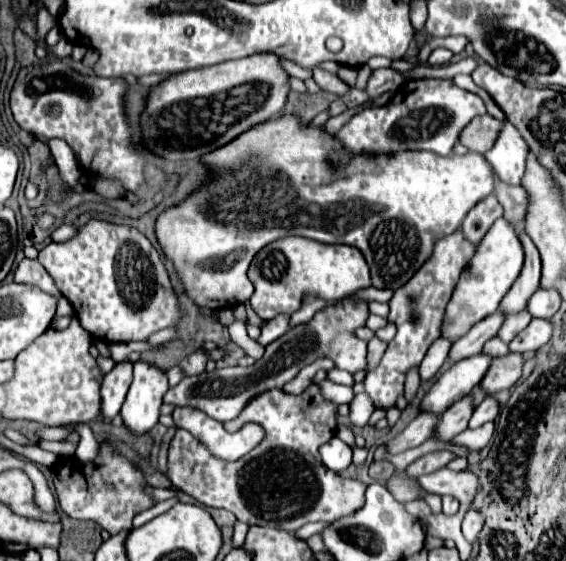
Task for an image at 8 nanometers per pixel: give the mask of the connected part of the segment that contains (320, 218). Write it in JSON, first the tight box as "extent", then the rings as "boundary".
{"extent":[157,115,495,311],"boundary":[[[285,115],[285,117],[279,117],[279,119],[271,119],[267,123],[261,123],[249,131],[245,131],[243,135],[239,135],[237,139],[233,139],[231,143],[211,151],[211,155],[203,157],[203,161],[211,163],[213,167],[221,169],[219,177],[201,187],[199,191],[195,191],[185,203],[177,205],[177,207],[171,207],[167,209],[165,213],[161,213],[157,217],[157,239],[165,251],[165,255],[173,261],[179,277],[183,279],[183,285],[187,289],[187,295],[201,307],[207,307],[211,311],[217,311],[217,309],[225,309],[225,307],[233,307],[233,305],[239,305],[239,303],[247,303],[249,297],[253,295],[253,283],[249,281],[247,277],[247,269],[253,261],[253,257],[271,241],[275,239],[283,239],[283,237],[289,237],[289,235],[297,235],[297,237],[307,237],[307,239],[313,239],[313,241],[319,241],[319,243],[343,243],[343,245],[353,245],[357,247],[363,257],[367,259],[369,267],[371,267],[371,279],[373,279],[373,287],[379,287],[379,289],[399,289],[403,287],[403,283],[407,283],[407,279],[411,279],[411,275],[415,275],[415,271],[419,271],[419,267],[431,257],[431,251],[433,251],[433,245],[437,239],[441,237],[447,237],[451,233],[455,233],[463,219],[467,217],[467,211],[471,211],[471,207],[475,207],[475,203],[479,203],[479,199],[485,199],[487,195],[491,195],[495,191],[495,181],[493,181],[493,167],[491,163],[479,155],[479,153],[467,153],[463,157],[459,155],[449,155],[449,157],[439,157],[435,153],[427,153],[427,151],[403,151],[403,153],[395,153],[391,157],[383,155],[383,157],[371,157],[371,155],[361,155],[361,157],[349,157],[341,167],[329,167],[327,165],[327,153],[335,151],[335,147],[339,147],[335,143],[335,139],[331,139],[331,135],[323,133],[321,127],[319,129],[311,129],[311,127],[305,127],[301,125],[301,121],[297,117],[291,117],[291,115]]]}

